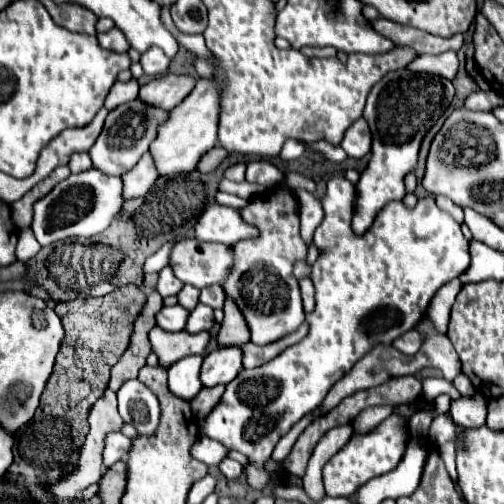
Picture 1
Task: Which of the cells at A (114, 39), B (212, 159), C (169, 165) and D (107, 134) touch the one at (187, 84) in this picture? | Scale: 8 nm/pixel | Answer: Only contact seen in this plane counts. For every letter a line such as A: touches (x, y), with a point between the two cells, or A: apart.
A: apart
B: apart
C: touches (186, 96)
D: touches (153, 105)

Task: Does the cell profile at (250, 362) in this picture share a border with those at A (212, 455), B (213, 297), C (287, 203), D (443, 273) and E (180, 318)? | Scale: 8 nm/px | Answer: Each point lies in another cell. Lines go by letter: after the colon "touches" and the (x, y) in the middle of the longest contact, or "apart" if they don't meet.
A: apart
B: apart
C: touches (277, 339)
D: touches (281, 351)
E: apart

